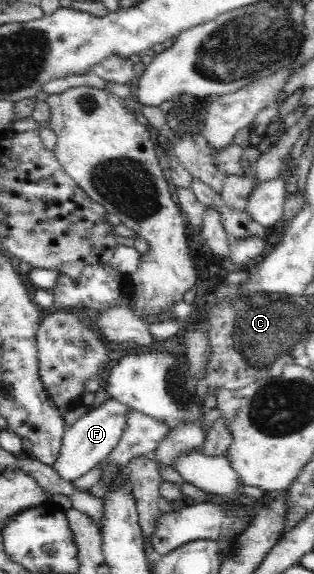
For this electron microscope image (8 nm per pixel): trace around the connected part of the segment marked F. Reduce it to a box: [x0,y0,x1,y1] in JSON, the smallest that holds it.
[53,397,132,481]

